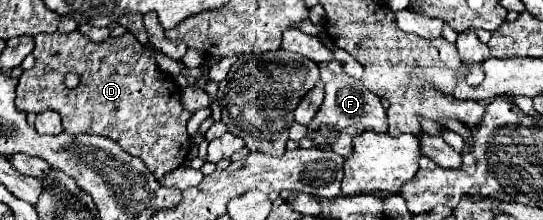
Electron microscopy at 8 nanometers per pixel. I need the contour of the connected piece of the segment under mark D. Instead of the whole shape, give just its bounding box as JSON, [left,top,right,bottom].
[16,31,192,181]

